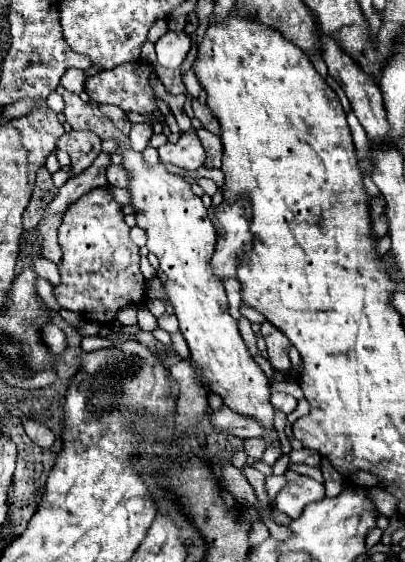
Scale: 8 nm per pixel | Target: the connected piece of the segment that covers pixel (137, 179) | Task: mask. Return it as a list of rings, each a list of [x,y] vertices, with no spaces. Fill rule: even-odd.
[[[64,91],[64,115],[66,121],[76,131],[92,131],[102,141],[112,139],[116,143],[116,153],[122,155],[122,165],[130,175],[130,205],[136,209],[136,225],[146,231],[146,247],[160,261],[160,271],[166,273],[166,295],[174,307],[174,313],[180,321],[180,333],[184,335],[190,357],[194,359],[200,375],[204,377],[208,389],[222,397],[224,405],[234,413],[256,419],[266,433],[262,439],[270,447],[280,447],[280,437],[274,427],[274,407],[270,403],[270,383],[260,371],[258,363],[246,349],[246,343],[240,337],[238,321],[228,313],[228,301],[224,285],[210,275],[210,255],[214,253],[216,229],[210,221],[208,209],[202,199],[192,193],[190,183],[176,173],[170,173],[162,163],[148,165],[140,151],[134,151],[130,137],[116,129],[112,119],[104,115],[98,107],[82,101],[76,93]]]

